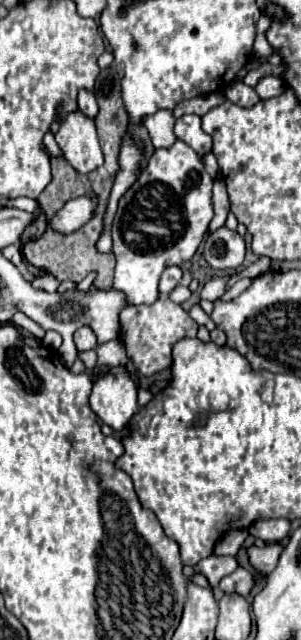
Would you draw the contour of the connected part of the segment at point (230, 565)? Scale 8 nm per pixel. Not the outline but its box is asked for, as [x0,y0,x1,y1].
[196,554,238,586]

